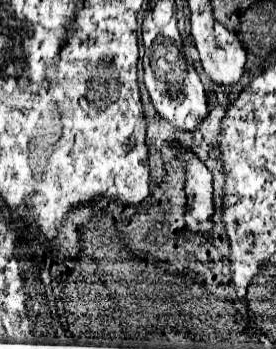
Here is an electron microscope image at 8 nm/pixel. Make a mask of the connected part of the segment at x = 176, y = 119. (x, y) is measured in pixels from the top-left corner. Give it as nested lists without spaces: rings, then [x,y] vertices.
[[[143,19],[143,69],[145,69],[145,87],[151,95],[151,101],[157,113],[175,125],[181,131],[193,131],[207,115],[207,99],[203,83],[193,67],[193,61],[183,55],[181,35],[177,31],[177,19],[171,19],[169,25],[157,27],[153,19]]]

